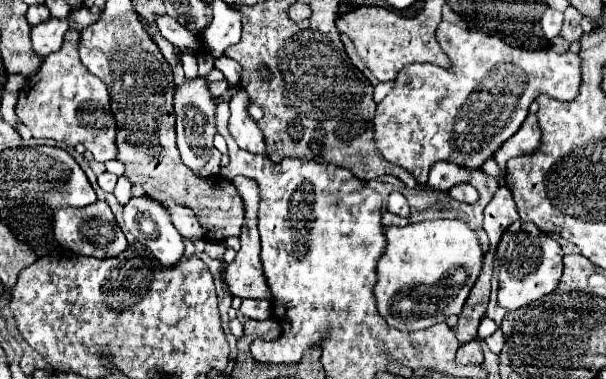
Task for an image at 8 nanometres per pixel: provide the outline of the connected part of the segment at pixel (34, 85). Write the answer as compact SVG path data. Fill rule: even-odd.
M70 28L58 52L46 56L36 74L26 78L24 88L18 92L16 116L32 130L34 138L64 142L66 146L84 144L98 162L116 158L116 122L110 110L106 86L100 78L90 74L78 56L80 32Z

